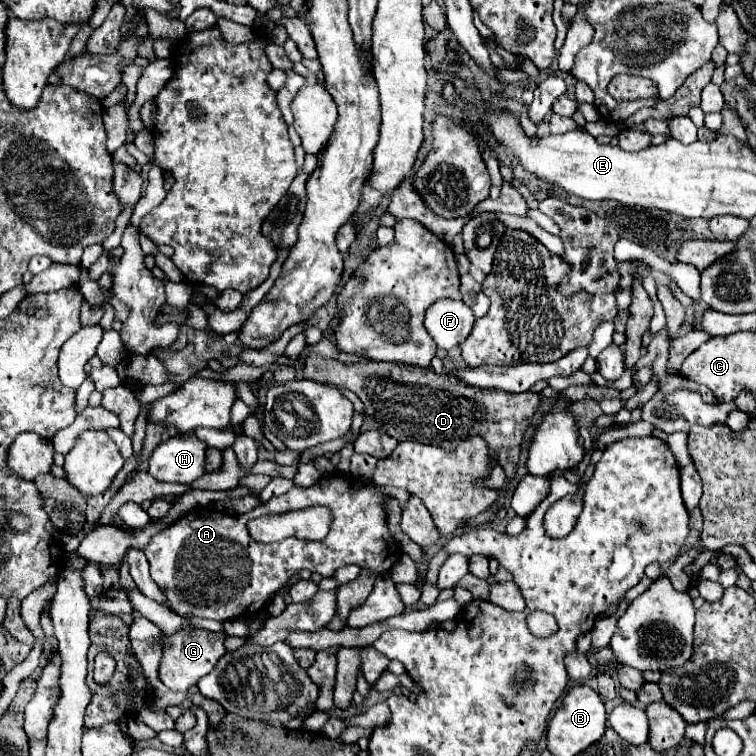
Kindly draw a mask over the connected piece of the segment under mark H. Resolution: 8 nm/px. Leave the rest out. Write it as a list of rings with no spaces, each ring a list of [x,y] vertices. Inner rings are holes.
[[[192,431],[186,435],[182,433],[176,437],[170,437],[154,449],[154,453],[150,457],[148,473],[156,481],[164,481],[164,483],[192,483],[206,473],[206,449],[208,449],[208,445],[202,439],[198,439]]]

